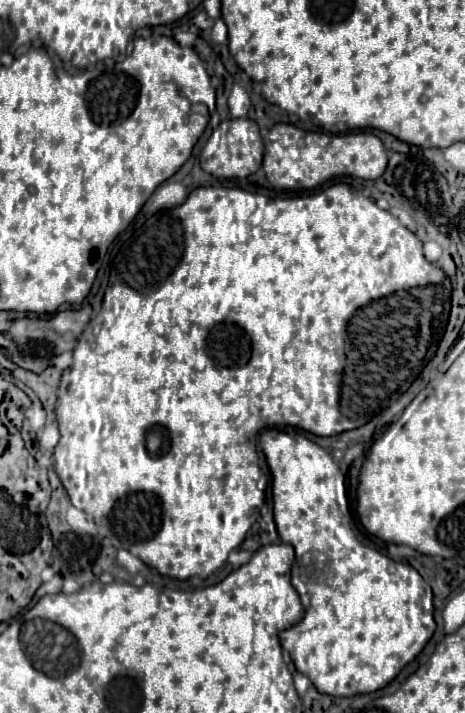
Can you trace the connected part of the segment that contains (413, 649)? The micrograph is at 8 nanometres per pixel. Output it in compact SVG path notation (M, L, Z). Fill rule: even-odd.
M281 429L263 431L259 443L273 477L271 487L276 529L283 543L293 545L297 557L291 581L299 593L309 595L305 617L291 629L279 633L283 649L289 651L297 671L307 675L319 693L353 697L383 689L423 651L427 643L427 627L429 639L435 631L431 587L409 563L394 561L374 546L359 541L348 506L345 476L325 449L303 435L285 433Z

